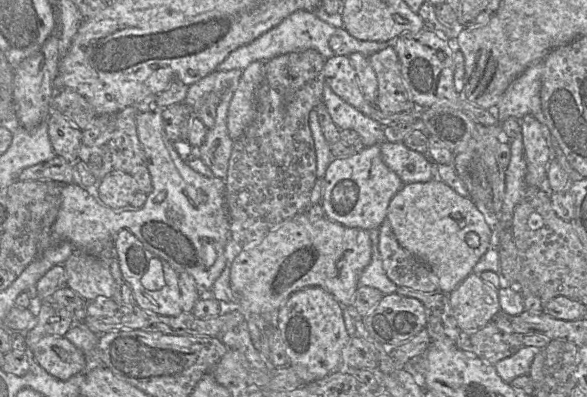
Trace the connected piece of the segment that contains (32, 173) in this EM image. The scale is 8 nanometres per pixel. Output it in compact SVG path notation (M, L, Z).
M54 157L49 161L25 168L18 176L21 181L54 181L58 184L74 183L73 165L62 157Z

